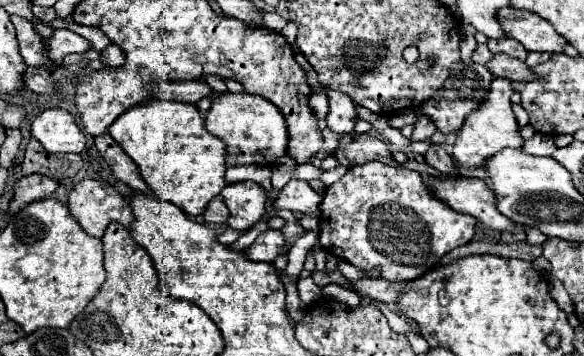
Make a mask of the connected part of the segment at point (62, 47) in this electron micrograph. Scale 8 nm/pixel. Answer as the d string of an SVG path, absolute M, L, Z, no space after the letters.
M54 29L52 37L48 37L48 59L56 65L62 65L64 55L68 53L84 53L90 49L88 41L68 29Z

